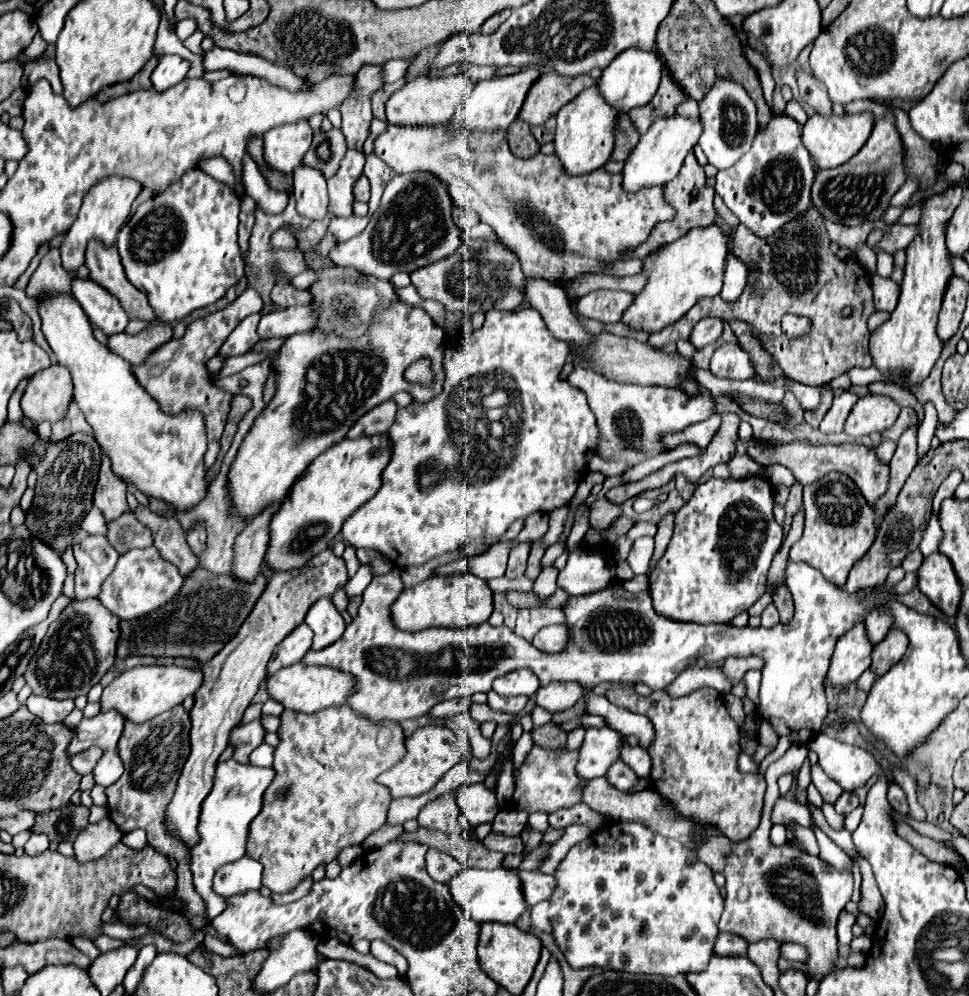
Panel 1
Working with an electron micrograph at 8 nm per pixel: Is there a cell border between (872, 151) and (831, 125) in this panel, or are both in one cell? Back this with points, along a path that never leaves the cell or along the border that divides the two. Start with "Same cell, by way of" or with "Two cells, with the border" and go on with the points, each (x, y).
Two cells, with the border (819, 170), (836, 168), (853, 159), (854, 155), (868, 142), (875, 125), (875, 120)

